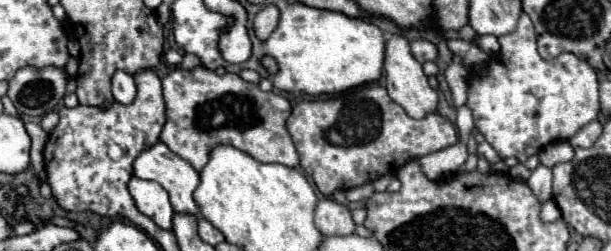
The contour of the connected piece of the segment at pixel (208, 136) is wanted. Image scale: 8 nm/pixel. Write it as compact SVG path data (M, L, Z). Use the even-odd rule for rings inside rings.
M196 66L192 70L176 68L170 72L164 80L164 100L166 100L166 126L162 130L160 140L180 158L188 160L196 170L202 170L204 164L208 162L208 152L218 146L218 144L230 144L258 162L278 162L284 166L298 166L298 152L292 144L292 138L286 130L286 120L292 112L290 102L276 94L276 92L262 92L258 84L242 80L238 74L226 72L226 74L216 74L204 66Z

